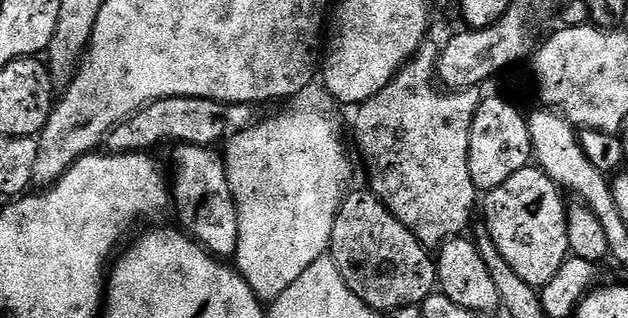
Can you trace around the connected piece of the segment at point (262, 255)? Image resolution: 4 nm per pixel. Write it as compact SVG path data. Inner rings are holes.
M309 86L300 91L292 98L294 105L284 114L272 116L261 124L260 121L253 123L242 134L227 141L228 152L223 153L240 231L234 267L262 302L280 297L291 283L331 249L334 218L350 188L348 179L352 176L352 164L340 137L340 124L332 110L333 101L323 89L314 89Z

